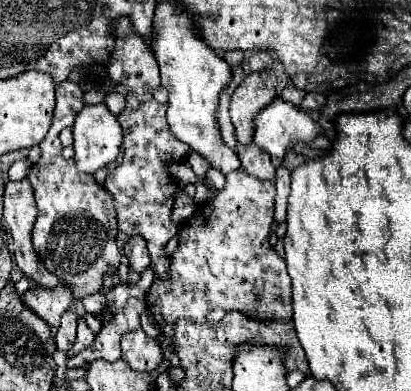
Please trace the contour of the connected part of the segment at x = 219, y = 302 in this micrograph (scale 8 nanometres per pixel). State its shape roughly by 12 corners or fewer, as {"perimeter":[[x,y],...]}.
{"perimeter":[[239,168],[179,226],[149,310],[293,326],[275,186]]}

